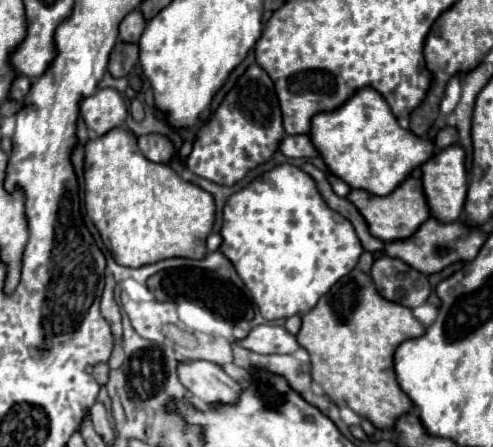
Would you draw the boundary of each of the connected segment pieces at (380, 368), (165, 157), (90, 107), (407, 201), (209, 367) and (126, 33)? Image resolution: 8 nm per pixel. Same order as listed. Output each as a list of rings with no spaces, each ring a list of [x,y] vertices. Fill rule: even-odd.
[[[354,269],[302,317],[296,339],[310,355],[312,379],[324,387],[338,407],[350,407],[378,429],[392,429],[396,419],[412,407],[412,401],[396,383],[392,357],[402,341],[422,333],[424,327],[408,307],[380,297],[372,279]]]
[[[162,135],[138,137],[138,147],[140,147],[142,155],[154,163],[168,163],[174,155],[172,143]]]
[[[100,89],[96,95],[90,95],[80,103],[80,115],[92,133],[104,135],[118,127],[128,111],[116,89]]]
[[[414,177],[404,179],[386,197],[378,197],[378,195],[370,195],[368,191],[354,189],[348,193],[348,201],[352,201],[356,205],[356,209],[362,213],[362,217],[368,223],[370,233],[382,241],[398,241],[398,239],[410,237],[430,217],[430,211],[428,211],[426,199],[424,199],[424,191],[422,191],[422,183],[420,183],[420,179],[414,179]]]
[[[192,359],[178,363],[176,369],[180,383],[206,405],[214,403],[236,403],[238,393],[242,391],[240,385],[224,373],[224,369],[216,363]]]
[[[132,11],[124,17],[120,23],[120,41],[124,43],[138,43],[142,31],[144,31],[144,17],[140,11]]]

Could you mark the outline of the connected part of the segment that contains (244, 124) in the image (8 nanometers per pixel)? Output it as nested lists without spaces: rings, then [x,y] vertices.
[[[250,65],[238,79],[232,91],[220,103],[216,115],[200,127],[186,167],[208,181],[220,185],[238,183],[250,169],[266,163],[278,149],[278,141],[284,135],[282,113],[278,107],[274,83],[260,65]]]

